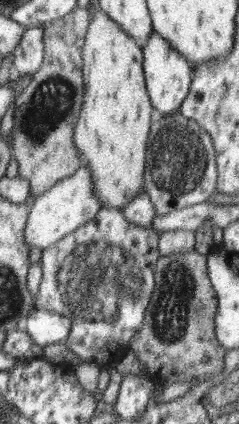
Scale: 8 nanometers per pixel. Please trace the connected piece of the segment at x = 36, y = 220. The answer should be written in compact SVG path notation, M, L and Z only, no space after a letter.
M83 163L70 178L64 178L50 190L38 195L29 207L26 230L23 232L28 249L36 248L44 251L48 247L55 246L62 238L79 230L87 221L95 218L104 207L104 203L100 203L100 199L96 197L95 189L95 176L88 169L88 165Z

